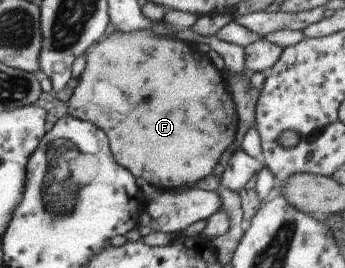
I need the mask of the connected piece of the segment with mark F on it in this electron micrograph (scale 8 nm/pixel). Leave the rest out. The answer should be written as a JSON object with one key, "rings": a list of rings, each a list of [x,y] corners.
{"rings":[[[149,29],[113,32],[89,48],[85,58],[87,67],[68,101],[68,116],[91,119],[107,135],[115,161],[135,177],[143,177],[147,183],[155,185],[159,191],[179,191],[201,181],[235,141],[238,114],[222,73],[206,54],[190,43],[181,43],[171,36],[153,36]]]}

